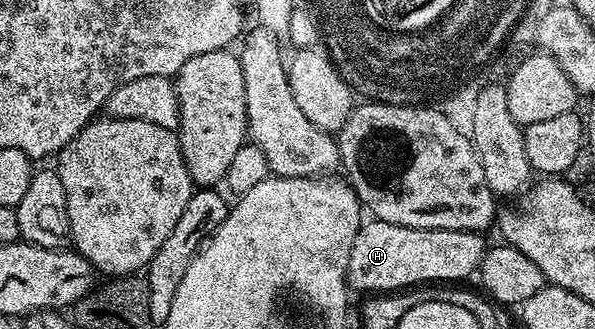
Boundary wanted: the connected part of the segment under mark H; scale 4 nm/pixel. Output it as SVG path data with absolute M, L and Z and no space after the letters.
M369 218L362 223L355 234L355 242L351 246L351 262L349 263L348 285L357 288L364 294L392 294L410 286L425 286L430 282L465 282L469 275L476 273L481 267L481 259L487 251L486 237L480 232L464 232L463 230L419 230L407 226L395 226L391 222L383 222Z

